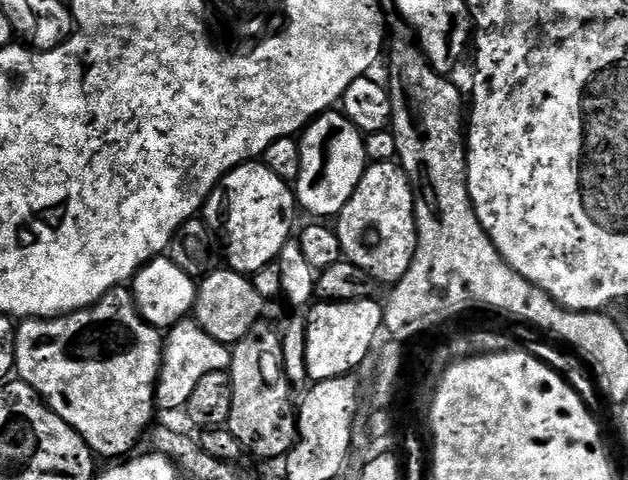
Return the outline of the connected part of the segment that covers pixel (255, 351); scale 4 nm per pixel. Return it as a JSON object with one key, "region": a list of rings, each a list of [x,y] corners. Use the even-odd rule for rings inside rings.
{"region":[[[264,331],[261,335],[249,334],[240,339],[234,347],[234,362],[230,368],[232,377],[232,404],[230,405],[230,417],[226,428],[241,447],[249,455],[257,455],[260,459],[283,460],[296,442],[296,421],[298,418],[298,407],[292,404],[292,391],[294,384],[288,379],[284,368],[284,345],[279,334],[272,331]]]}

